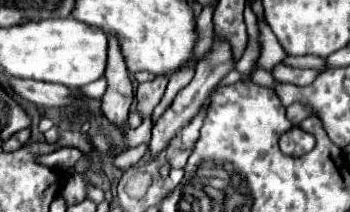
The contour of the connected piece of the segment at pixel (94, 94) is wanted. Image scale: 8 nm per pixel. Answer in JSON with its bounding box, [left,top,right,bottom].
[81,77,107,99]

